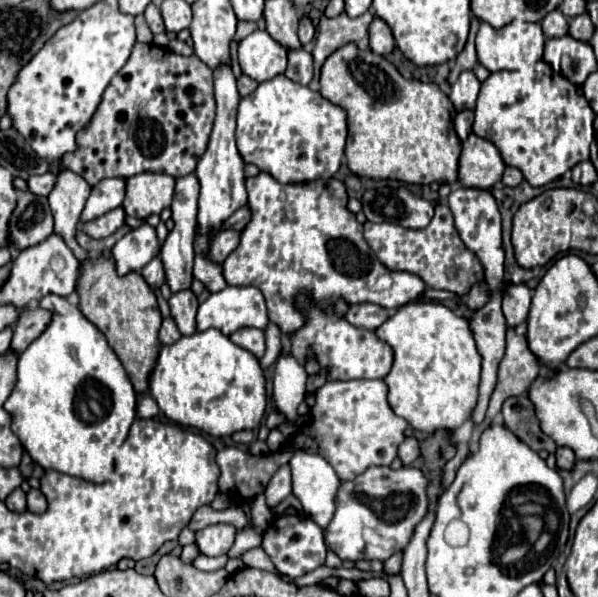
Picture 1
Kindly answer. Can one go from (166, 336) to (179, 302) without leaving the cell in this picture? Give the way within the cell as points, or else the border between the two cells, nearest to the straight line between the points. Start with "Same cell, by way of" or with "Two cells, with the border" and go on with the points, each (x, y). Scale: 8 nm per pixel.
Two cells, with the border (169, 314), (172, 315), (172, 318), (174, 318), (174, 320), (176, 321), (176, 324), (178, 325), (178, 328), (180, 329), (180, 332), (183, 335)

